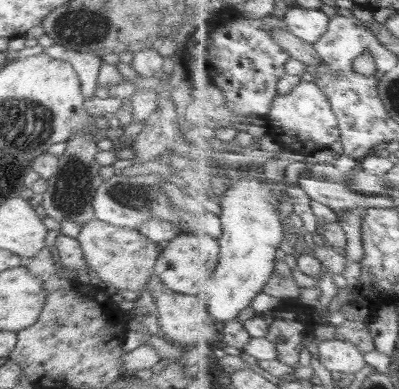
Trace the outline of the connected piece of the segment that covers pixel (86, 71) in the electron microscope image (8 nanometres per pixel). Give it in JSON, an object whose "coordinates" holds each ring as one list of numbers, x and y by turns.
{"coordinates":[[56,44,44,48,44,53,54,59,61,59,71,63,72,68,76,71,78,80,80,80,82,97,86,100,95,96,99,69,104,62,99,55,80,53,80,51,66,49]]}

